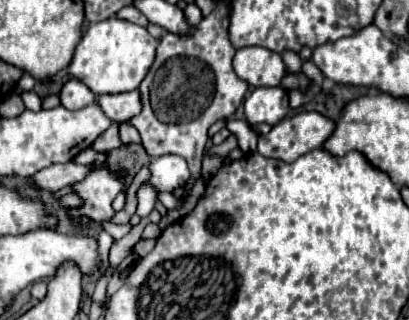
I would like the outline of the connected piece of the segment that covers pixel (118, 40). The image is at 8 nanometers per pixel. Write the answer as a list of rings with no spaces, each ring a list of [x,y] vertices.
[[[110,17],[100,23],[92,23],[82,35],[68,73],[82,81],[94,95],[124,93],[134,91],[146,77],[150,65],[154,63],[158,41],[146,31],[146,27],[134,25],[124,19]]]

